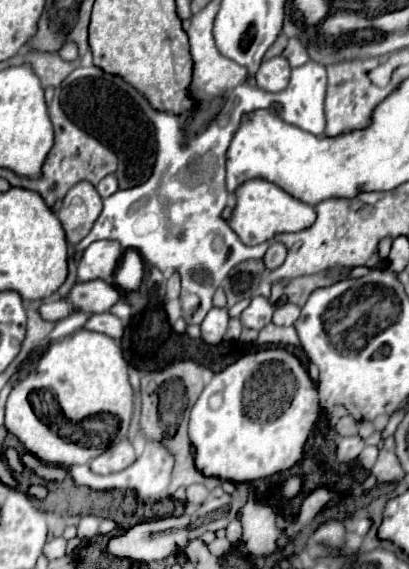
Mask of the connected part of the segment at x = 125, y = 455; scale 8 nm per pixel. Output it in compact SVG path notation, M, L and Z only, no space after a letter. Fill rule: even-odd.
M122 440L120 444L112 444L106 452L94 458L90 462L90 470L96 474L112 474L112 472L124 470L134 460L136 460L136 454L134 454L132 444L128 440Z

